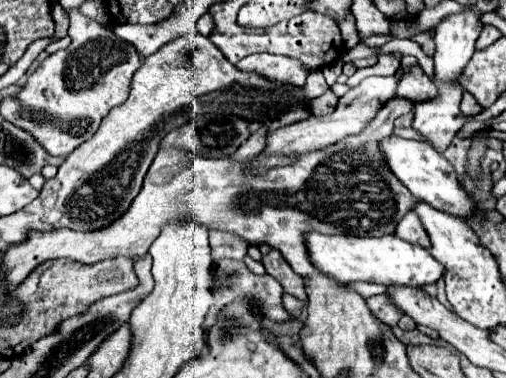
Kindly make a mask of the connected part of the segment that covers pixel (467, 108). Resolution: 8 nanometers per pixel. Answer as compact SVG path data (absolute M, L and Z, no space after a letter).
M464 93L462 101L460 101L460 111L464 115L476 115L476 113L482 111L482 107L478 103L474 103L474 97L470 93Z

